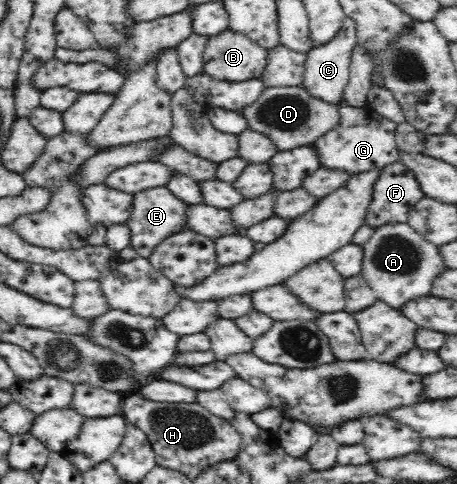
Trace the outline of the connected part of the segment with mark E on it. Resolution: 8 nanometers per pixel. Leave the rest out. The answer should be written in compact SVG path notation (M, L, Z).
M166 186L152 187L144 189L138 193L133 194L133 209L131 217L125 224L130 230L130 243L129 245L135 249L135 252L142 258L148 258L149 255L155 250L157 245L160 245L170 235L182 232L185 229L184 219L187 218L187 204L182 202L181 199L176 198L174 194Z

